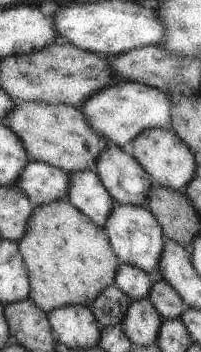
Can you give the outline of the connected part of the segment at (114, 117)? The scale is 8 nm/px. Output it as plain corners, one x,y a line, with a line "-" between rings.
117,79
115,83
94,95
80,109
91,127
112,145
123,147
137,136
152,129
172,129
171,97
165,92
137,83

